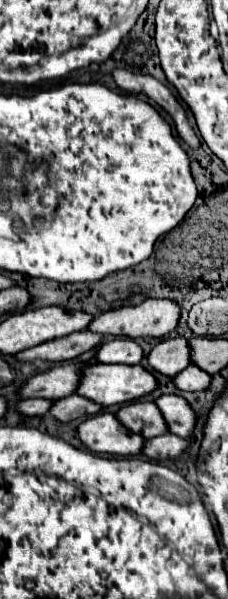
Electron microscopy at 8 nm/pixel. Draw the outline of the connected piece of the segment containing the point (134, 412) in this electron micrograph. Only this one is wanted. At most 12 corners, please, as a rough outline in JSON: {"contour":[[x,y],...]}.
{"contour":[[134,402],[118,420],[144,438],[168,432],[154,402]]}

